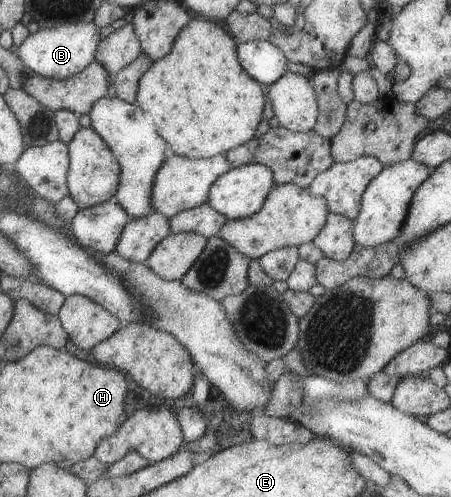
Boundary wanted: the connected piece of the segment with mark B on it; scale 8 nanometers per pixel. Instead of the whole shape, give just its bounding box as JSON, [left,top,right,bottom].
[17,21,100,79]

